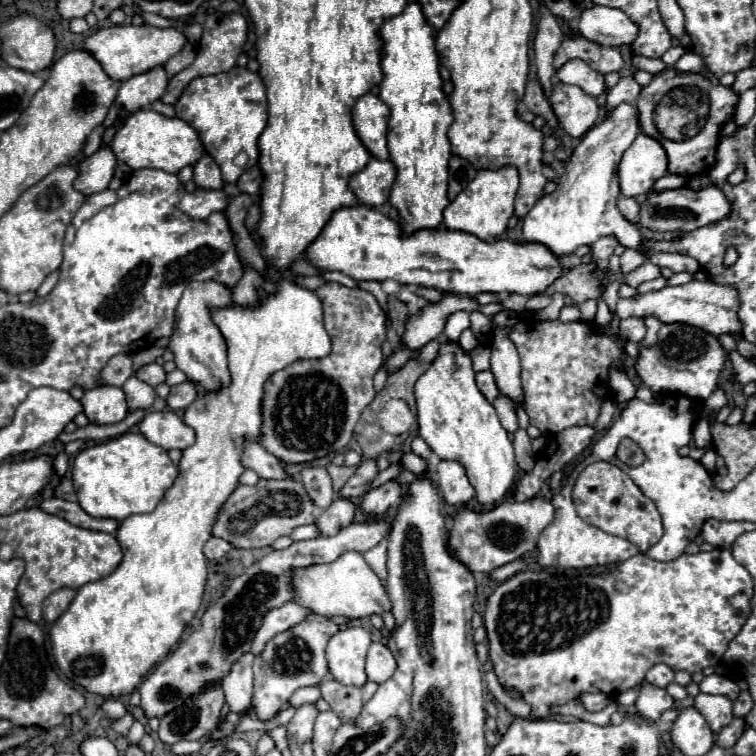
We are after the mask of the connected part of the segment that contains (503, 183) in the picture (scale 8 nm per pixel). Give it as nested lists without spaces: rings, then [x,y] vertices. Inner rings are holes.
[[[503,166],[499,170],[479,170],[477,176],[467,184],[467,188],[445,208],[443,224],[449,230],[461,230],[475,234],[477,238],[499,236],[505,232],[507,222],[513,214],[513,202],[519,188],[519,174],[513,166]]]

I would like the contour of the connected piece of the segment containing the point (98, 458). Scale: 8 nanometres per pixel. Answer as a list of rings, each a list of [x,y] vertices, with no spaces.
[[[127,432],[119,438],[107,440],[103,444],[95,444],[87,450],[81,450],[73,460],[73,486],[79,494],[81,508],[85,512],[89,512],[89,516],[115,518],[119,522],[133,514],[151,512],[157,506],[157,502],[163,498],[165,490],[169,490],[173,486],[177,474],[179,474],[179,468],[171,462],[167,450],[149,442],[143,434],[137,434],[137,432]]]

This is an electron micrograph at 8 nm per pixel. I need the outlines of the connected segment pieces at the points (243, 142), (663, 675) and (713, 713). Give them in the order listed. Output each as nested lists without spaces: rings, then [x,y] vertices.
[[[235,66],[229,72],[195,78],[175,104],[175,116],[183,118],[197,130],[205,152],[219,164],[223,180],[237,182],[237,178],[243,174],[245,168],[235,166],[233,162],[239,152],[245,152],[249,156],[247,168],[259,162],[257,140],[267,124],[267,98],[265,84],[257,72]]]
[[[655,664],[647,672],[645,682],[647,684],[653,684],[653,686],[659,686],[659,688],[667,688],[667,684],[673,682],[673,670],[667,664]]]
[[[699,694],[695,698],[695,708],[705,716],[705,720],[709,720],[709,726],[713,728],[713,732],[719,732],[725,724],[729,724],[733,720],[731,708],[733,702],[727,696],[713,696],[713,694]]]

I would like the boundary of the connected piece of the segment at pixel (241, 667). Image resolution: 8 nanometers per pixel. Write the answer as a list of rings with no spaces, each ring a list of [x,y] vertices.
[[[245,652],[239,660],[231,664],[229,674],[223,678],[221,686],[225,692],[225,700],[233,712],[247,712],[253,696],[253,666],[255,656]]]

